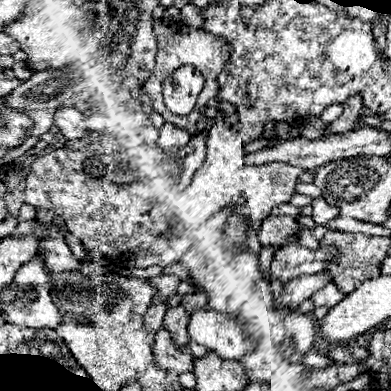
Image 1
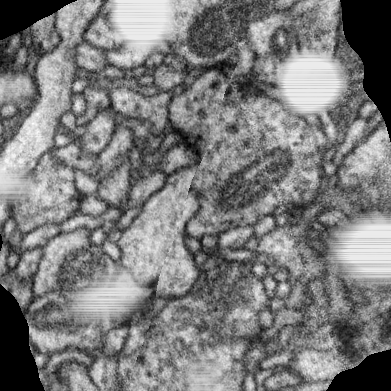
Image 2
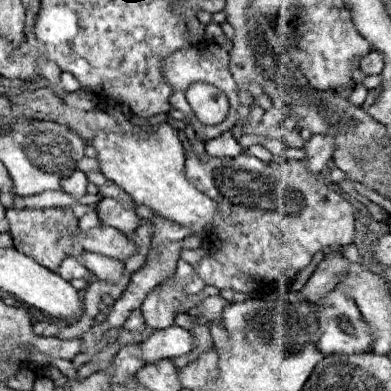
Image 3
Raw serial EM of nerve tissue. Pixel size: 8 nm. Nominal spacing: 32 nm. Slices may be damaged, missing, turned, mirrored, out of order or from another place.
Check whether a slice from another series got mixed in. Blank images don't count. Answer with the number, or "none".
none

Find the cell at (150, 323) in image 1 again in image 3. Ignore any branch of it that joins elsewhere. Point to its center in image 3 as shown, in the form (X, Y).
(220, 337)

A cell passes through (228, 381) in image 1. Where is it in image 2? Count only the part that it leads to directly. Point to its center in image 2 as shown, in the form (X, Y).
(101, 34)

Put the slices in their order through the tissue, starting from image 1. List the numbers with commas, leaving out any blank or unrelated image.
1, 3, 2

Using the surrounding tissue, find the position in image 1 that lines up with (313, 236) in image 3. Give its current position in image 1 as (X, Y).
(67, 201)

